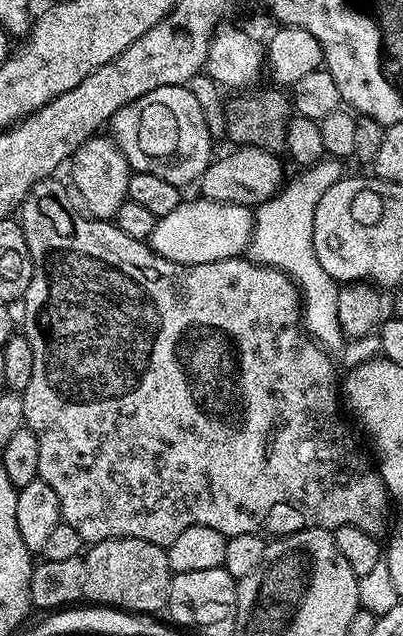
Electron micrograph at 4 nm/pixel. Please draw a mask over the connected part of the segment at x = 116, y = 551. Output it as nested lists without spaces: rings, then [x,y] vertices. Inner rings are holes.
[[[135,537],[104,539],[92,544],[83,558],[87,565],[83,596],[90,604],[118,607],[121,611],[134,613],[161,613],[166,610],[174,577],[174,572],[169,570],[166,548]]]

